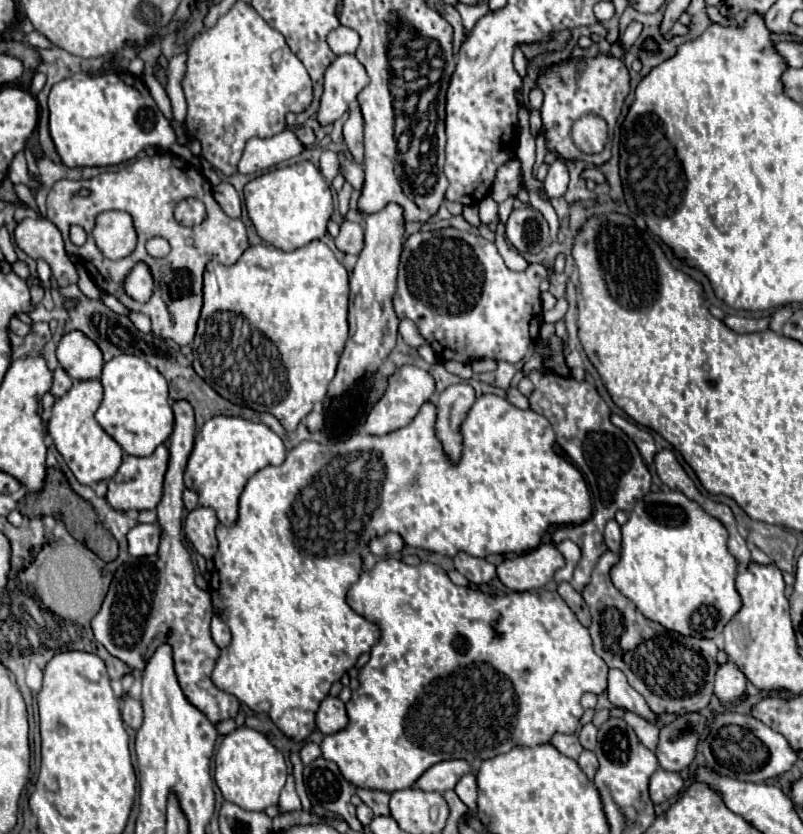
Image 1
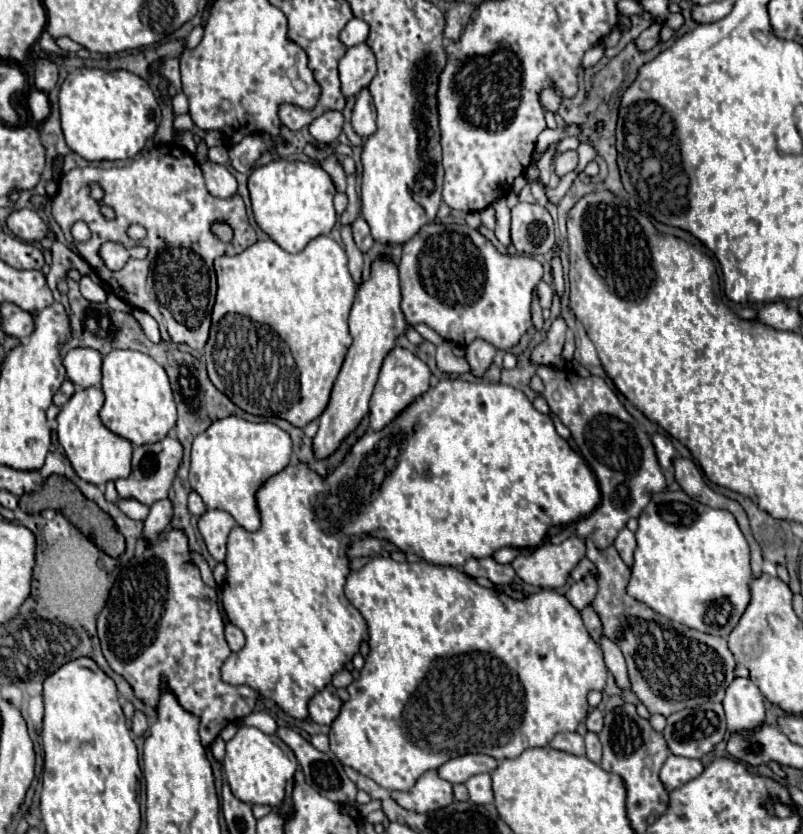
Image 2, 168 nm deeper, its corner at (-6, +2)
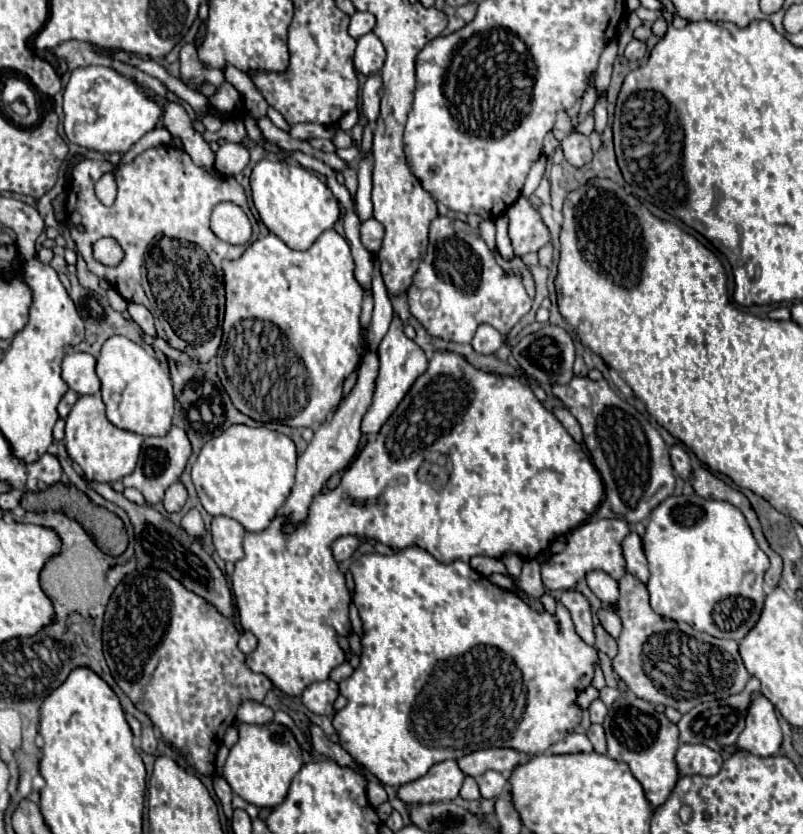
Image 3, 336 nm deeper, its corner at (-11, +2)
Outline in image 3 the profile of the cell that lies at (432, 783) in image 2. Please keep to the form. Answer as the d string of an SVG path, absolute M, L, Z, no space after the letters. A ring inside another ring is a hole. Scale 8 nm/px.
M445 760L441 764L435 764L419 780L413 780L413 782L403 784L401 788L397 788L397 796L401 800L405 800L407 804L431 804L431 802L441 802L441 800L455 800L459 796L463 780L465 780L465 774L457 766L457 760Z

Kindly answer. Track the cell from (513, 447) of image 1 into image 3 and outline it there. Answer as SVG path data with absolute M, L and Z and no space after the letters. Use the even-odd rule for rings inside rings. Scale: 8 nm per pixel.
M435 350L427 370L415 380L397 410L389 416L381 434L369 436L353 464L345 470L341 484L327 494L315 496L309 518L299 530L283 534L283 518L277 516L263 532L245 534L245 558L235 562L231 590L241 626L259 638L259 646L247 658L247 664L253 672L265 674L285 694L301 696L309 684L327 680L329 672L345 662L337 634L349 636L351 630L347 616L349 592L329 550L337 536L363 536L383 542L393 550L417 544L441 562L467 562L479 554L489 558L517 554L523 560L531 560L543 552L553 538L571 532L591 518L601 498L603 482L589 462L589 456L581 444L569 436L555 414L537 400L531 386L507 374L477 370L461 354ZM417 470L419 478L421 474L431 474L431 482L447 480L447 484L437 492L425 484L425 478L417 478Z

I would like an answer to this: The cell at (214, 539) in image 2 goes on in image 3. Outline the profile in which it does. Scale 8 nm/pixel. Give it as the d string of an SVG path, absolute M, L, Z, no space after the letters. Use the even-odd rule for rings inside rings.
M217 516L211 522L215 550L225 562L237 562L243 558L243 534L245 528L233 518Z

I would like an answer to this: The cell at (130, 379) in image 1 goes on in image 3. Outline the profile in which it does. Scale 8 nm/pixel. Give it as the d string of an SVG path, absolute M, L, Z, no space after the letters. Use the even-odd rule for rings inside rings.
M109 336L101 346L95 368L101 380L101 394L107 406L107 418L117 428L141 436L165 436L173 420L173 384L151 350L125 336Z

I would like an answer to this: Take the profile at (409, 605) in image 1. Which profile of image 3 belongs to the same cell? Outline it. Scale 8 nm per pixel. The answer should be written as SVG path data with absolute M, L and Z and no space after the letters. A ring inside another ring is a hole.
M409 546L397 550L389 556L383 554L363 554L359 560L351 564L351 574L355 580L355 606L359 610L359 618L363 622L363 636L361 636L361 662L353 674L339 682L339 694L347 698L347 706L333 716L333 726L339 734L339 744L343 750L351 754L355 762L365 766L371 774L375 774L383 784L389 786L403 786L413 782L439 762L445 760L459 760L469 752L483 750L483 748L515 748L521 754L543 754L551 744L563 740L569 732L573 732L581 722L581 708L575 706L575 698L583 692L591 680L597 666L597 650L587 646L575 632L573 620L569 610L563 604L557 604L557 614L551 616L549 612L535 612L529 608L517 594L503 590L489 582L485 576L475 572L467 562L455 560L451 564L443 564L435 560L429 552L423 552L419 546Z

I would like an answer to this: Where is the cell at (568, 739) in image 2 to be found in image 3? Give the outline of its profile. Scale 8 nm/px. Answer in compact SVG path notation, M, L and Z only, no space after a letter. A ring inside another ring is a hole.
M573 732L567 734L565 740L555 742L549 752L553 754L571 754L571 752L593 752L593 746L589 742L589 738L583 732Z

